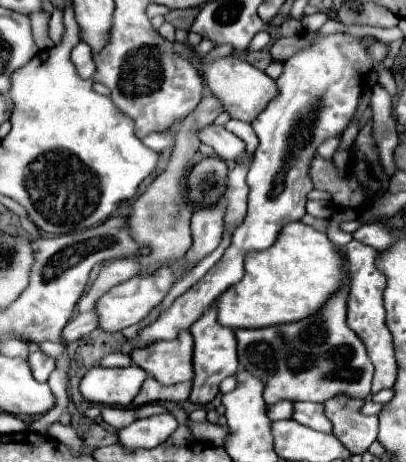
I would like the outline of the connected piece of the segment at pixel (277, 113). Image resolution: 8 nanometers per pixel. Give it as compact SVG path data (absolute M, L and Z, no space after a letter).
M304 32L304 36L314 44L284 62L284 72L278 78L278 96L252 122L259 146L247 174L250 194L246 218L236 228L232 244L226 248L220 262L216 262L196 286L176 298L174 304L154 322L144 326L136 338L126 338L118 352L130 356L136 348L144 348L160 340L174 340L182 330L188 330L220 294L244 278L244 258L248 252L270 248L288 222L300 220L306 214L306 194L312 190L312 182L308 178L310 160L326 138L340 136L350 124L356 114L366 74L372 70L374 60L384 60L388 44L376 42L366 48L360 44L360 38L344 32L336 32L326 38L312 32Z

